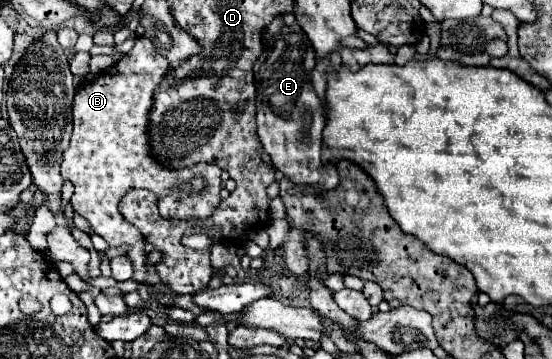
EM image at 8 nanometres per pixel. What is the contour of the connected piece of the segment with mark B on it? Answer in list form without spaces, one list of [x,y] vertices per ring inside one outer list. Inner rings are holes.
[[[137,38],[135,46],[127,54],[127,58],[115,62],[109,70],[99,74],[97,78],[85,80],[73,100],[73,134],[71,144],[63,152],[61,176],[71,180],[75,186],[75,194],[71,198],[75,212],[79,212],[109,246],[127,244],[127,256],[133,260],[135,282],[151,282],[167,296],[159,296],[157,300],[169,304],[169,288],[159,282],[159,276],[153,268],[145,268],[145,252],[143,252],[143,236],[135,230],[117,210],[117,204],[125,190],[145,188],[159,196],[159,208],[169,218],[193,220],[193,218],[209,218],[221,202],[221,174],[223,170],[215,164],[199,164],[183,170],[169,170],[159,166],[147,146],[147,114],[153,100],[153,90],[161,82],[163,74],[167,74],[169,62],[161,54],[155,52],[149,38]],[[193,178],[201,178],[205,182],[203,192],[177,192],[177,186],[189,184]]]

